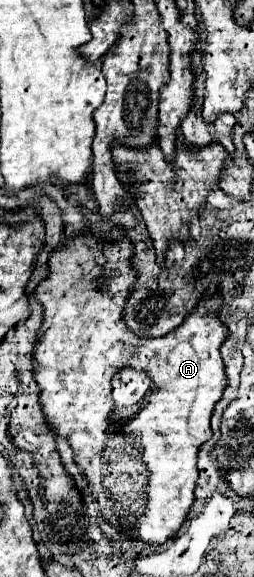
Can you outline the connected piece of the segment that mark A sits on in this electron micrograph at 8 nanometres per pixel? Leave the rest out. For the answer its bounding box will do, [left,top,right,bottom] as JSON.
[34,229,230,545]

